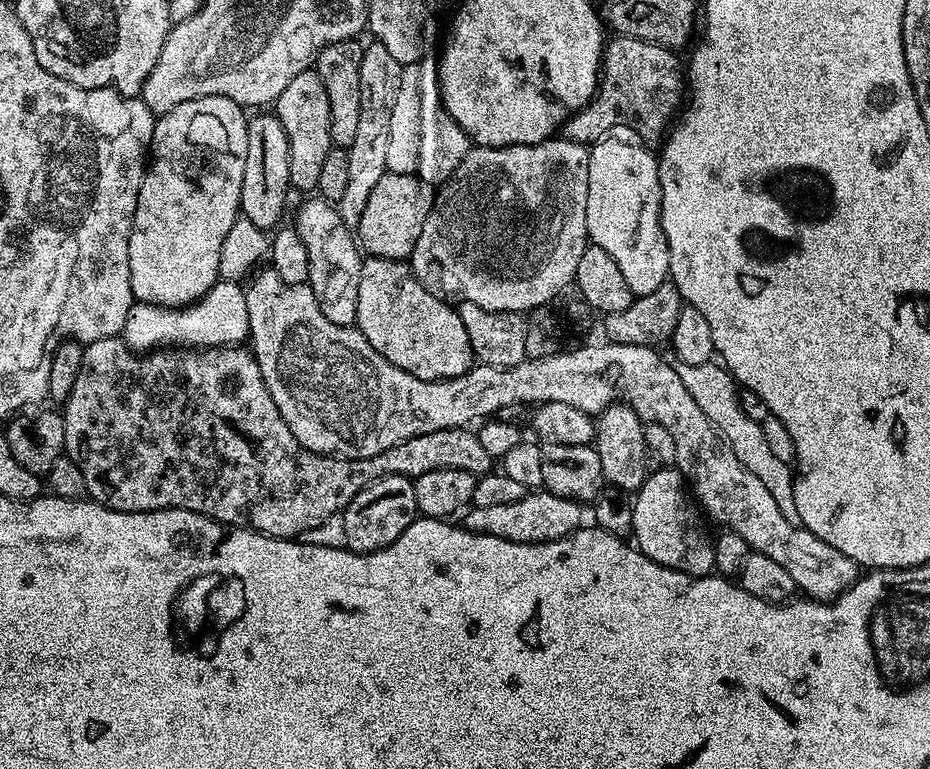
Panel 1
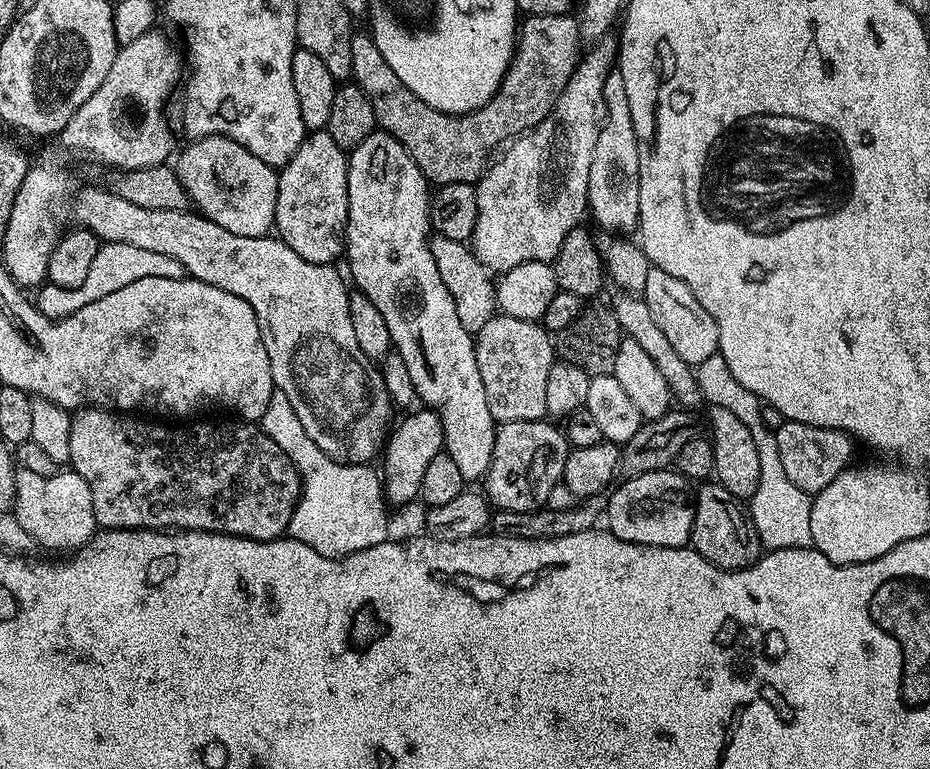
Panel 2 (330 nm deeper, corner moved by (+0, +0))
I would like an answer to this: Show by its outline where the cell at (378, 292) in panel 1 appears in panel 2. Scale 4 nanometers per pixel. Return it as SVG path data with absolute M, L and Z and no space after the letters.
M379 130L371 132L356 148L351 149L348 156L348 223L346 225L346 260L348 256L348 268L352 271L352 280L355 287L364 293L374 306L378 306L382 318L386 318L386 326L390 330L392 347L402 358L406 370L410 370L410 379L414 381L414 390L417 397L433 412L438 414L444 431L444 451L454 463L458 465L459 472L466 482L483 481L484 475L488 472L490 458L494 454L494 442L496 441L496 429L498 422L490 414L490 405L486 402L486 386L482 386L482 374L478 374L478 358L476 357L476 345L473 333L467 332L458 322L458 310L454 310L454 298L450 290L446 290L446 282L442 282L442 274L438 274L438 266L434 266L434 256L430 243L430 182L422 174L422 170L410 158L410 154L398 143L388 132Z

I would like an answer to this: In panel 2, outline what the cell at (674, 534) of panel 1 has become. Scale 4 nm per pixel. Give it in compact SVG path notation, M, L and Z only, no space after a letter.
M663 468L657 472L627 477L623 483L621 488L613 487L608 496L607 531L626 542L659 548L683 548L686 542L691 541L694 488L687 476L680 471Z

